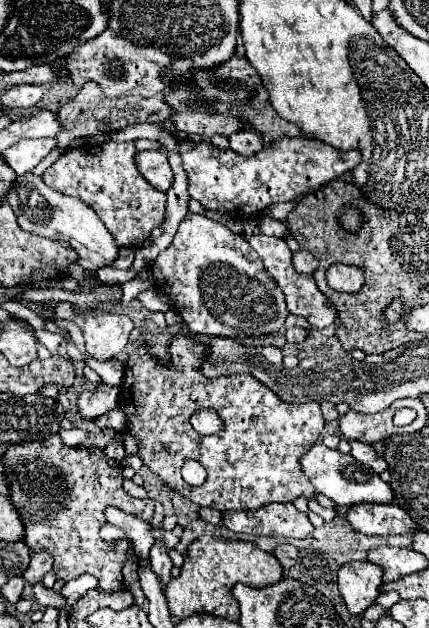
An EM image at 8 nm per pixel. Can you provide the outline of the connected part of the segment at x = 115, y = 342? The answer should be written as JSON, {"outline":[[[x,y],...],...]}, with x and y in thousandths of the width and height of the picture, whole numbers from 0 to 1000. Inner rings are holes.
{"outline":[[[105,481],[96,486],[121,489],[135,506],[172,513],[200,538],[200,557],[224,573],[256,573],[294,557],[298,532],[312,522],[312,513],[298,503],[256,497],[186,497],[159,481]]]}

